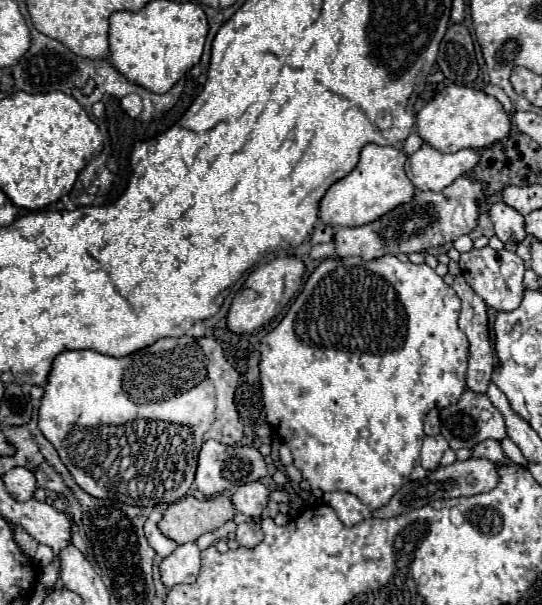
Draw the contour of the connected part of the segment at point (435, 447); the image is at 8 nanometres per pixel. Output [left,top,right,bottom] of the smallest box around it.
[421,435,449,469]

